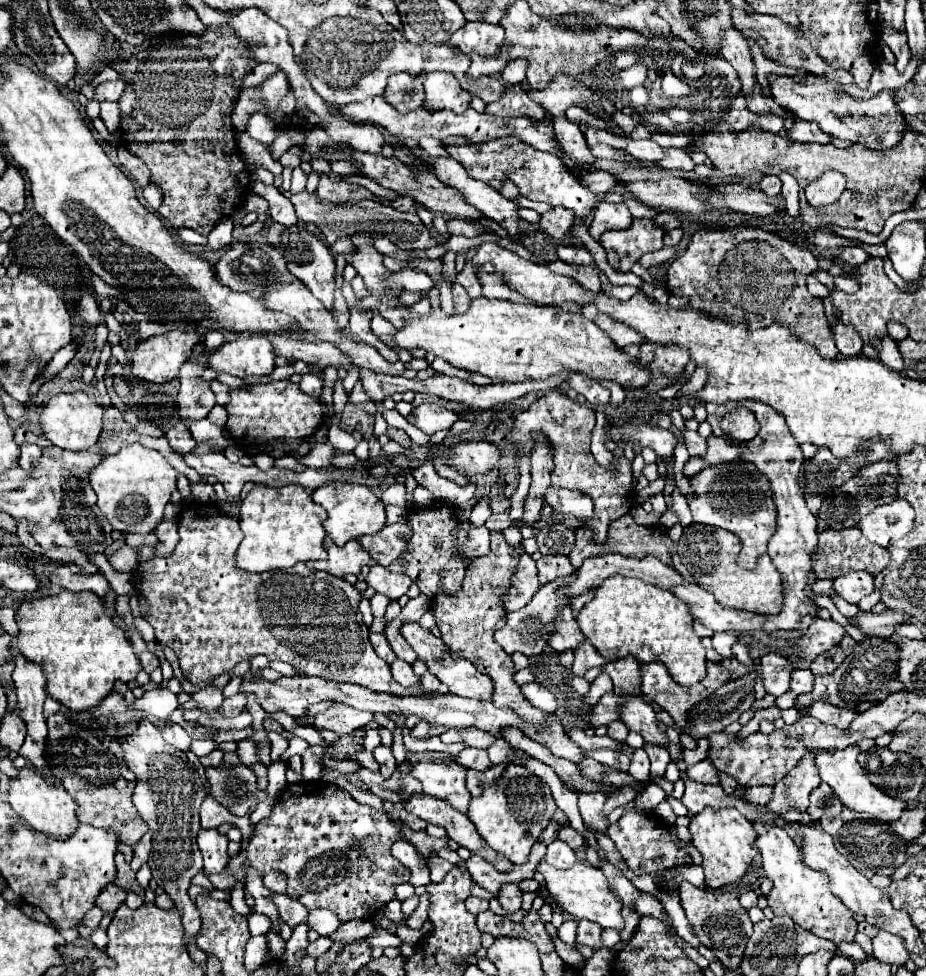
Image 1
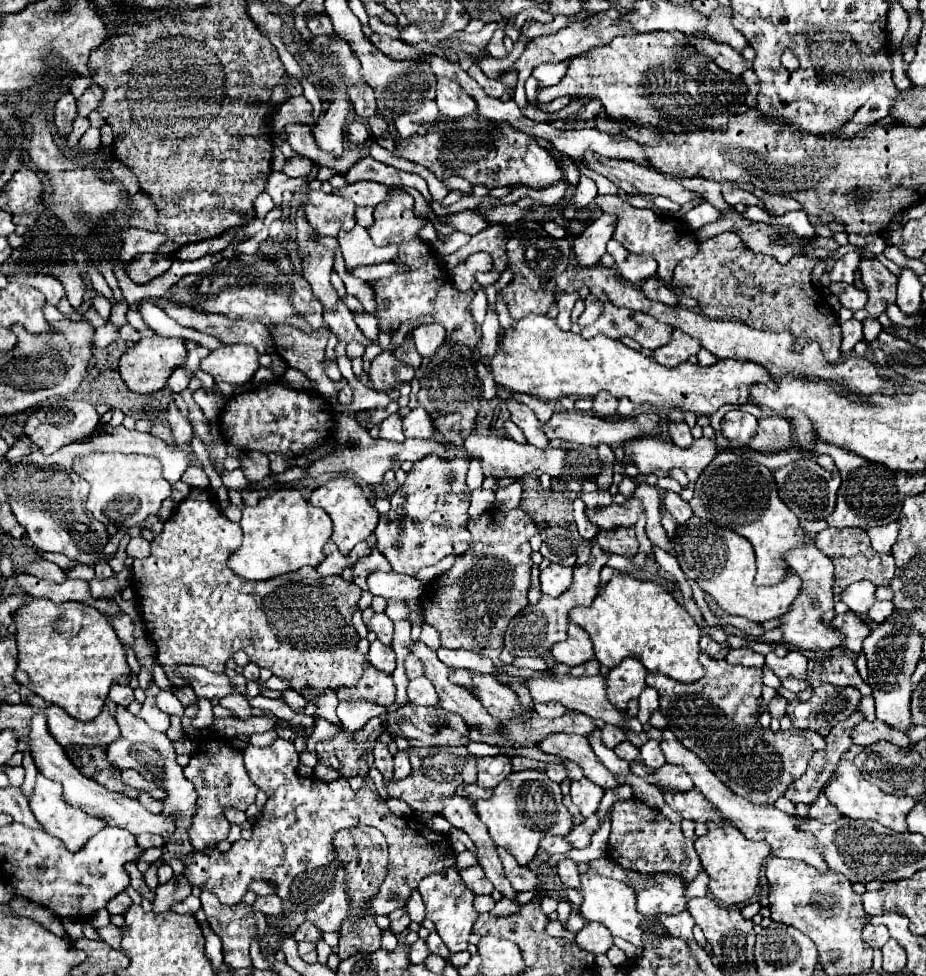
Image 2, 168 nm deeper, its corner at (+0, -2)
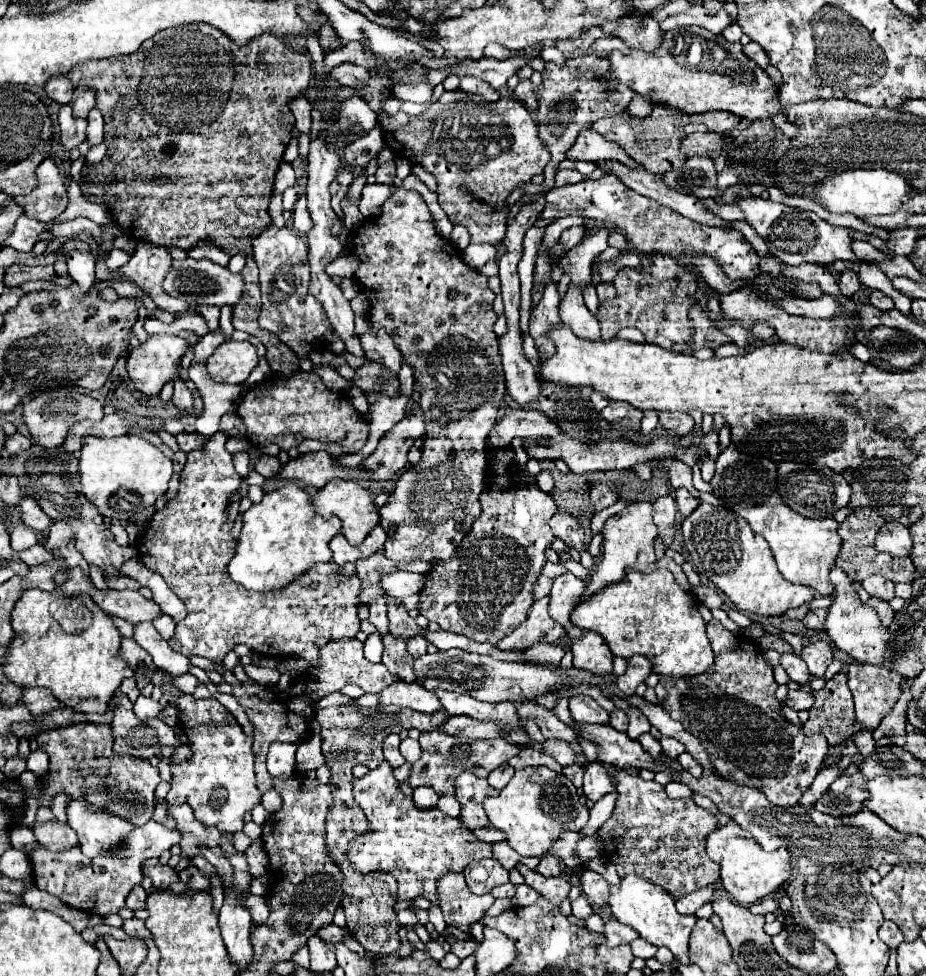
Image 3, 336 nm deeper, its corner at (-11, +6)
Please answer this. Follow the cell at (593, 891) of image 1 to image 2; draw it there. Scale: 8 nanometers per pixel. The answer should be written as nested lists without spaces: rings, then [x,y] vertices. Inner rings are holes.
[[[588,871],[586,875],[580,875],[580,879],[582,879],[580,893],[584,895],[580,915],[586,921],[602,923],[604,927],[610,929],[610,933],[614,937],[622,937],[636,947],[642,947],[644,933],[654,933],[656,937],[668,937],[668,931],[662,927],[662,923],[656,917],[646,917],[646,915],[640,915],[636,911],[636,895],[634,895],[634,891],[630,891],[630,887],[626,887],[626,883],[600,877],[594,871]],[[640,923],[642,923],[642,927],[640,927]],[[646,925],[650,925],[650,927],[646,927]]]

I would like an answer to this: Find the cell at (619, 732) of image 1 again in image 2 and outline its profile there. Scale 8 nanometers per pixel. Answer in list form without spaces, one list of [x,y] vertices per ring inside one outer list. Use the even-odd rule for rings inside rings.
[[[604,725],[604,729],[602,729],[602,743],[608,749],[614,749],[624,739],[626,739],[626,735],[624,735],[624,731],[620,727],[616,727],[616,725]]]

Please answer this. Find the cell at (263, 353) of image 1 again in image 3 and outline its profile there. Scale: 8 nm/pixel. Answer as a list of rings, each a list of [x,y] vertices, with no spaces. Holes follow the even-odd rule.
[[[225,341],[207,361],[207,371],[213,381],[243,383],[257,367],[257,347],[249,341]]]

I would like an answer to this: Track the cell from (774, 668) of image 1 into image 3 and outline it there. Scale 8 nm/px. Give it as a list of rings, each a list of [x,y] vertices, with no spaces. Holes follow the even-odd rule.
[[[827,641],[809,643],[801,649],[801,659],[807,663],[813,677],[823,677],[825,669],[833,661],[833,649]]]

